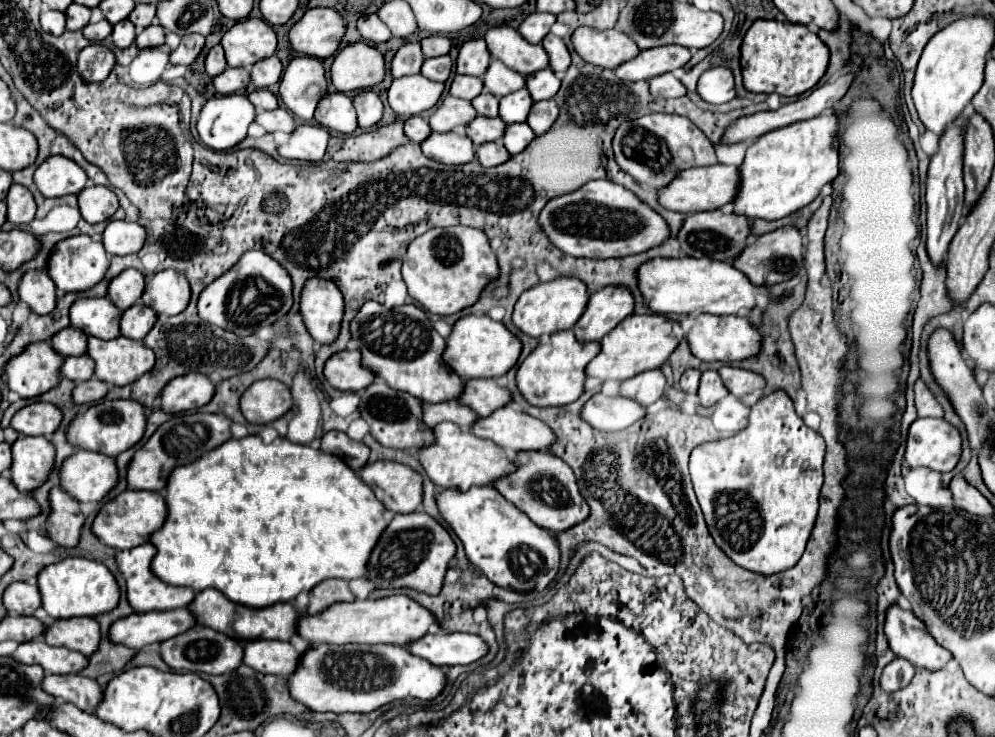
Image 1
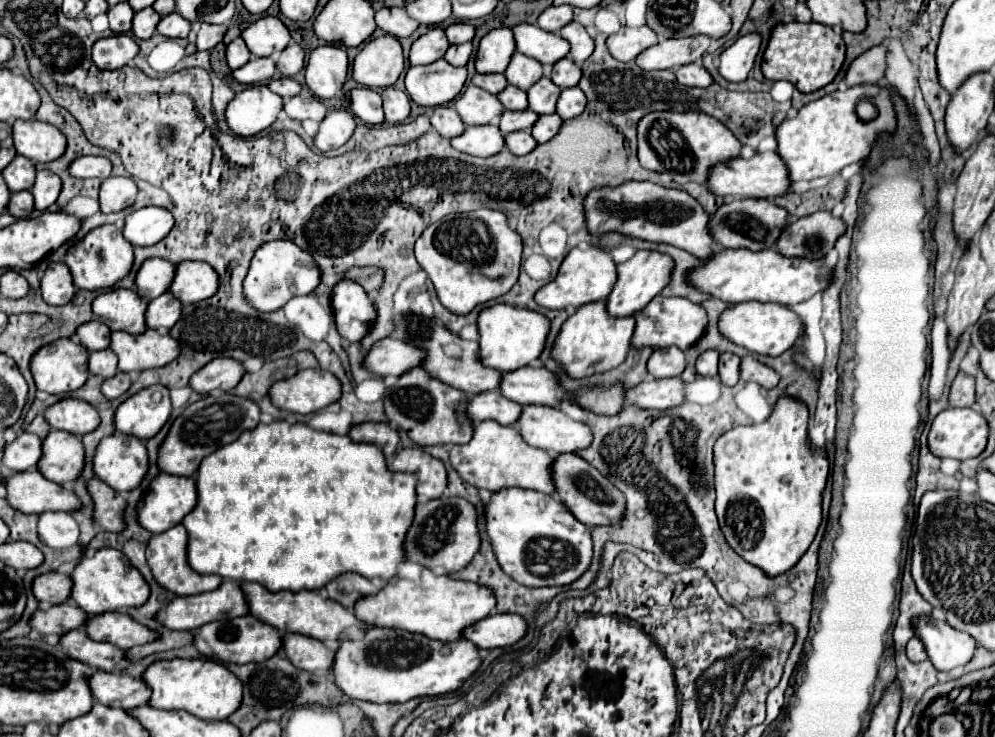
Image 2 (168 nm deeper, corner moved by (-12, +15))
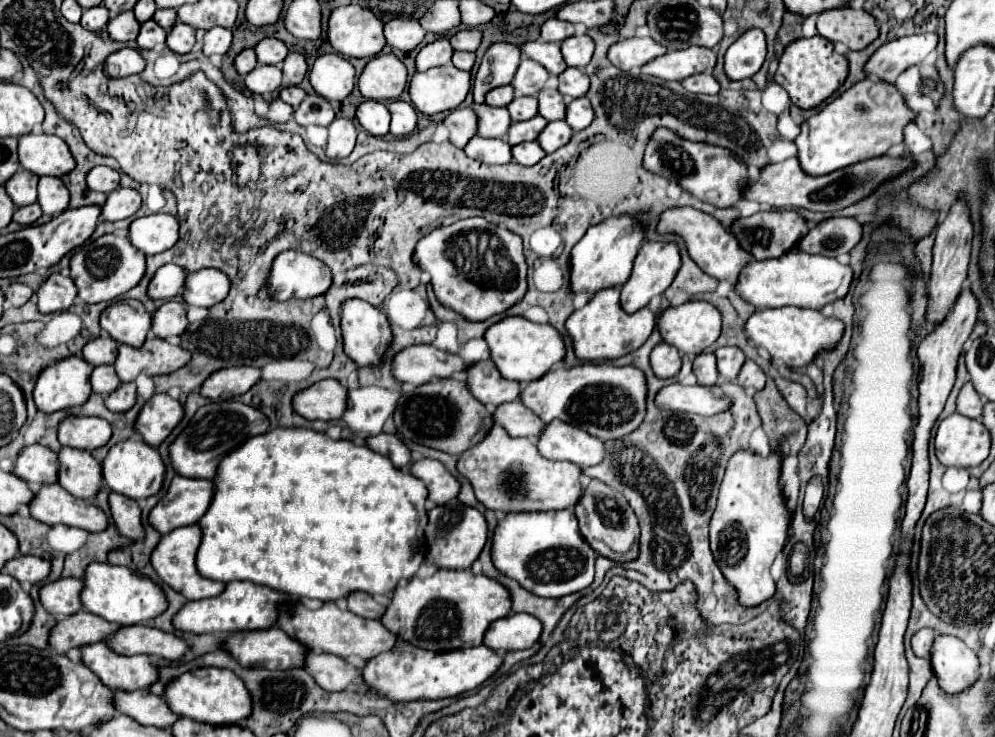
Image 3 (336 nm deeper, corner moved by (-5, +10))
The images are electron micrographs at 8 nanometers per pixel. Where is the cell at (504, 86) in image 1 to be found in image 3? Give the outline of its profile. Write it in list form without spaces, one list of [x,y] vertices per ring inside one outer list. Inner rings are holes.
[[[523,57],[521,59],[521,65],[511,81],[511,87],[515,89],[515,95],[533,95],[539,93],[539,89],[545,87],[545,81],[547,81],[549,73],[547,69],[543,69],[543,65]]]

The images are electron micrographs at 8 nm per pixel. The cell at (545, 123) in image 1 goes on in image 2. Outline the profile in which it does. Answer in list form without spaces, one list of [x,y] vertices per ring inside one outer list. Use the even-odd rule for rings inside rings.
[[[574,86],[574,88],[562,90],[562,94],[558,98],[556,114],[562,116],[562,120],[570,120],[570,118],[580,116],[584,112],[584,108],[586,108],[586,96],[578,86]]]

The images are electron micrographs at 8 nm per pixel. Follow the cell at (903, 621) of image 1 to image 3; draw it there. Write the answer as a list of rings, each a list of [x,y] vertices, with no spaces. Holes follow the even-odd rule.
[[[937,635],[931,647],[931,667],[937,683],[947,693],[961,693],[979,675],[979,659],[959,637]]]

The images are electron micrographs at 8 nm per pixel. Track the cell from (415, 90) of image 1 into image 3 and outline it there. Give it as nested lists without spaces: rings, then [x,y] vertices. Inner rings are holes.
[[[453,65],[433,67],[425,73],[415,73],[409,83],[409,97],[425,115],[455,109],[471,87],[471,75]]]

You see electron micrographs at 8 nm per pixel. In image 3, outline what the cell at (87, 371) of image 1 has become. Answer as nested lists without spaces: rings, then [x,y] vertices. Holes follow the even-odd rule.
[[[97,365],[91,373],[91,387],[95,393],[107,397],[107,393],[115,391],[119,387],[119,377],[115,375],[113,365]]]

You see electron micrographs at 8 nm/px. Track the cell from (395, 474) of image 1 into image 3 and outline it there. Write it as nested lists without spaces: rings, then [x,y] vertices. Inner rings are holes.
[[[433,459],[413,461],[409,465],[409,473],[423,479],[423,483],[427,485],[427,491],[429,491],[429,497],[427,497],[429,503],[443,505],[443,503],[455,499],[459,493],[457,479],[451,473],[447,473],[447,469],[439,461],[433,461]]]

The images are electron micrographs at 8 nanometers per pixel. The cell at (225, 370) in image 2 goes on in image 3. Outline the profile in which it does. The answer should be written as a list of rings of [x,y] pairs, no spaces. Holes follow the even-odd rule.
[[[227,367],[211,373],[203,385],[201,385],[201,395],[207,399],[217,399],[217,397],[235,397],[247,393],[251,385],[259,379],[259,369],[255,367]]]

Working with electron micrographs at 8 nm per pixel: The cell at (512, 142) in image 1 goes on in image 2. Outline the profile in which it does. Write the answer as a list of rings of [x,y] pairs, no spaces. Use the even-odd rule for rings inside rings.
[[[556,114],[540,116],[538,122],[532,128],[532,136],[542,144],[542,142],[548,142],[552,136],[556,136],[560,128],[562,128],[562,118],[560,116],[556,116]]]

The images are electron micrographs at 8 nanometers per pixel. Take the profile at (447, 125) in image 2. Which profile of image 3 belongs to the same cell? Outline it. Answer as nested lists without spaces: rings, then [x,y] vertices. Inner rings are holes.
[[[457,107],[443,119],[443,125],[449,129],[449,141],[463,149],[475,135],[475,113],[471,113],[469,107]]]

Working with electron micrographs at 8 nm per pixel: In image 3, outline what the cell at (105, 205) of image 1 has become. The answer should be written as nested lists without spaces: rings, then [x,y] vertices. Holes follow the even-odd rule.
[[[115,189],[107,195],[105,205],[101,207],[103,221],[119,221],[131,217],[141,205],[141,195],[135,189]]]

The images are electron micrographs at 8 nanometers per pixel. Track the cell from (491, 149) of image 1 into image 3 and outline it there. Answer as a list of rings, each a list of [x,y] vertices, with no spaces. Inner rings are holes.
[[[537,141],[515,145],[511,147],[511,153],[513,153],[513,161],[519,165],[535,165],[545,155],[545,151],[539,147]]]

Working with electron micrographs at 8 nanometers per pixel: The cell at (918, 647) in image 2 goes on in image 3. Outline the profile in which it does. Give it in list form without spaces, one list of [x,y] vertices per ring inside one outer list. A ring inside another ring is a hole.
[[[921,629],[919,633],[915,633],[915,637],[911,639],[911,649],[917,657],[929,657],[931,651],[931,643],[933,643],[935,633],[931,629]]]

